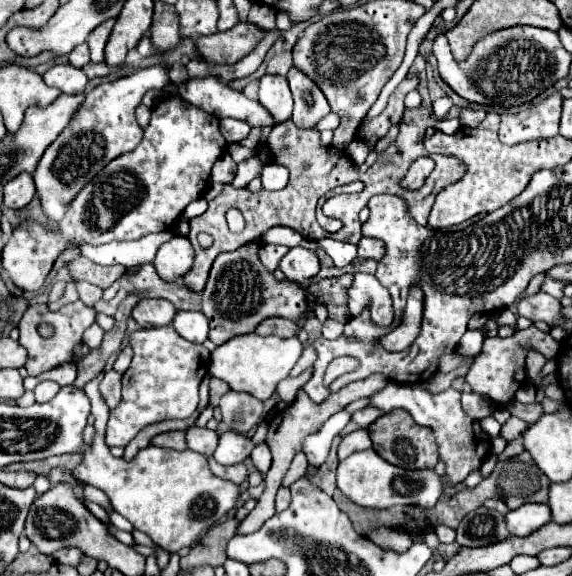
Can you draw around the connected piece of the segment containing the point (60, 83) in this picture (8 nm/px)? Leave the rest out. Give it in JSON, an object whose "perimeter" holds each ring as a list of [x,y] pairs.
{"perimeter":[[[69,63],[53,65],[45,75],[43,81],[49,87],[57,87],[65,95],[77,95],[87,89],[87,77],[81,69],[73,69]]]}

